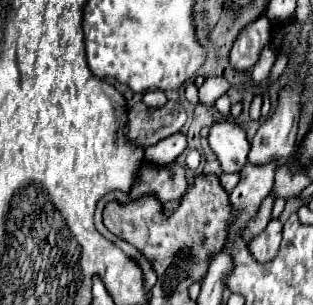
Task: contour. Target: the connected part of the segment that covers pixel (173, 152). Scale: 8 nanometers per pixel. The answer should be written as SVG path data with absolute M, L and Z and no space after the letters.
M174 134L162 142L158 142L158 146L150 146L150 150L146 150L146 158L154 164L170 164L174 162L182 152L186 150L186 136L184 134Z

